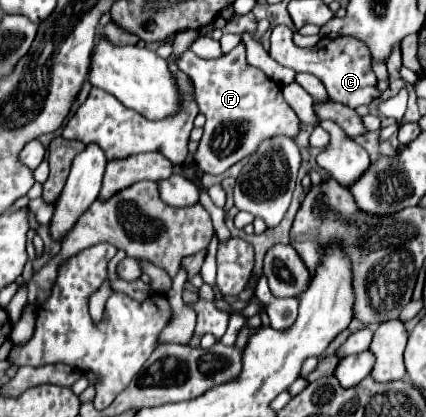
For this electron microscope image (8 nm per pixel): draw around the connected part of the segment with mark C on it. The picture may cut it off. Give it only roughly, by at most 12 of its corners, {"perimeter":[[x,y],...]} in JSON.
{"perimeter":[[287,25],[271,31],[269,55],[315,75],[347,107],[379,97],[371,51],[349,35],[293,43]]}

